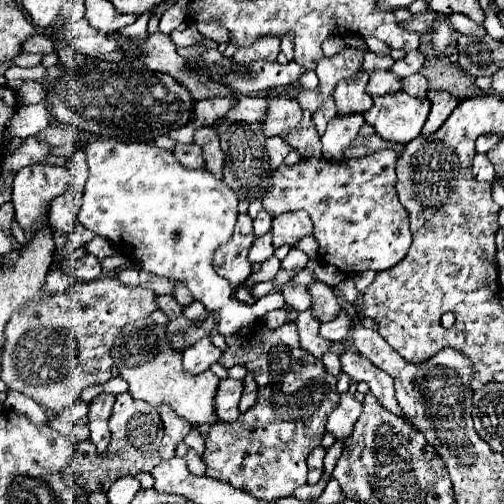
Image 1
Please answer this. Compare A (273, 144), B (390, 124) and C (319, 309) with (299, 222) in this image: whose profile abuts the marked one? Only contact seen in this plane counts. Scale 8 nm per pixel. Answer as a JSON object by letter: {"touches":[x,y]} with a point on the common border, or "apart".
{"A":"apart","B":"apart","C":"apart"}

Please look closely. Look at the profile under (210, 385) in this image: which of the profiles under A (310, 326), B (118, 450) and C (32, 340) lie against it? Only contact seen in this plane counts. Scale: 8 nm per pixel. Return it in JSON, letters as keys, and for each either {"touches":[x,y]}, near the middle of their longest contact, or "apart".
{"A":"apart","B":{"touches":[140,399]},"C":{"touches":[118,333]}}

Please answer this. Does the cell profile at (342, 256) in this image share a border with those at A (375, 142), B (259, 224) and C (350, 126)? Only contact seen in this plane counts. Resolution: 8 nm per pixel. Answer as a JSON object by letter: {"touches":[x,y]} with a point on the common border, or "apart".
{"A":{"touches":[372,154]},"B":{"touches":[268,211]},"C":{"touches":[333,161]}}

